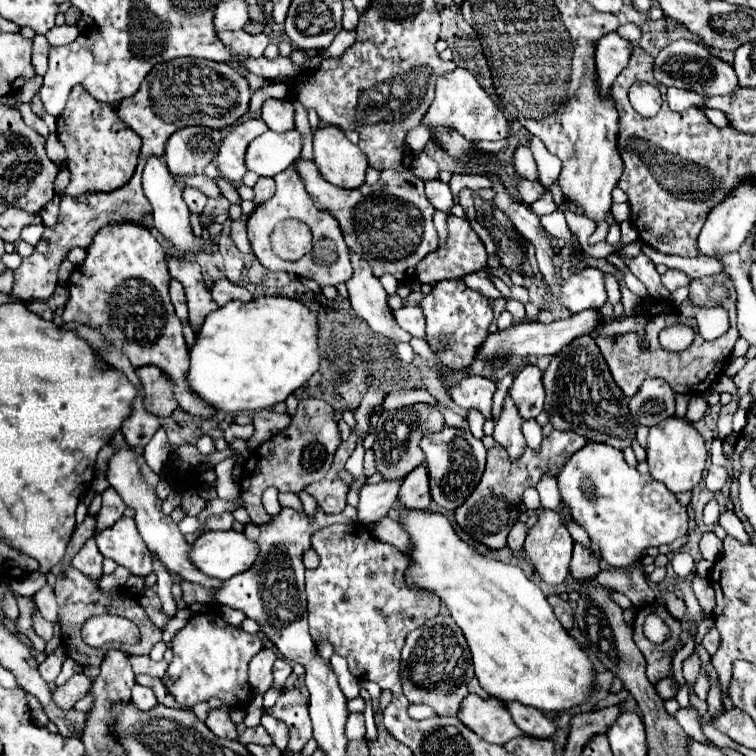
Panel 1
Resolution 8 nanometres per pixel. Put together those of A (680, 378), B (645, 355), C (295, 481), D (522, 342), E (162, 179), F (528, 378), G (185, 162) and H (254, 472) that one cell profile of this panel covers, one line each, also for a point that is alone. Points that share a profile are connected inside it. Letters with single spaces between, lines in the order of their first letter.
A B
C H
D
E
F
G

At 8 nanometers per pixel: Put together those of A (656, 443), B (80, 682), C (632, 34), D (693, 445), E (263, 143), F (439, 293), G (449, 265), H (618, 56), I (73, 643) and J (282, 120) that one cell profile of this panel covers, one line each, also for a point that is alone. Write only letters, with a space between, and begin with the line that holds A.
A D
B
C
E
F
G
H
I
J

